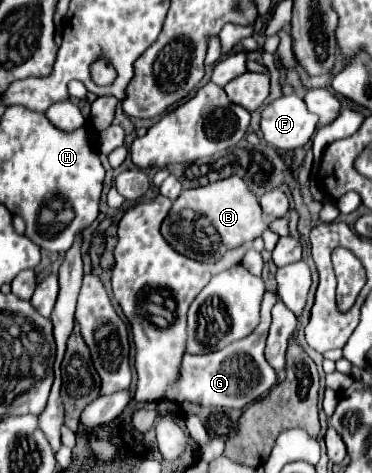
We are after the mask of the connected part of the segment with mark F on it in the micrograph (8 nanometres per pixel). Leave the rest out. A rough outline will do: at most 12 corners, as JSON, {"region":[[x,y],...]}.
{"region":[[298,95],[262,111],[260,129],[276,149],[304,147],[318,117]]}

